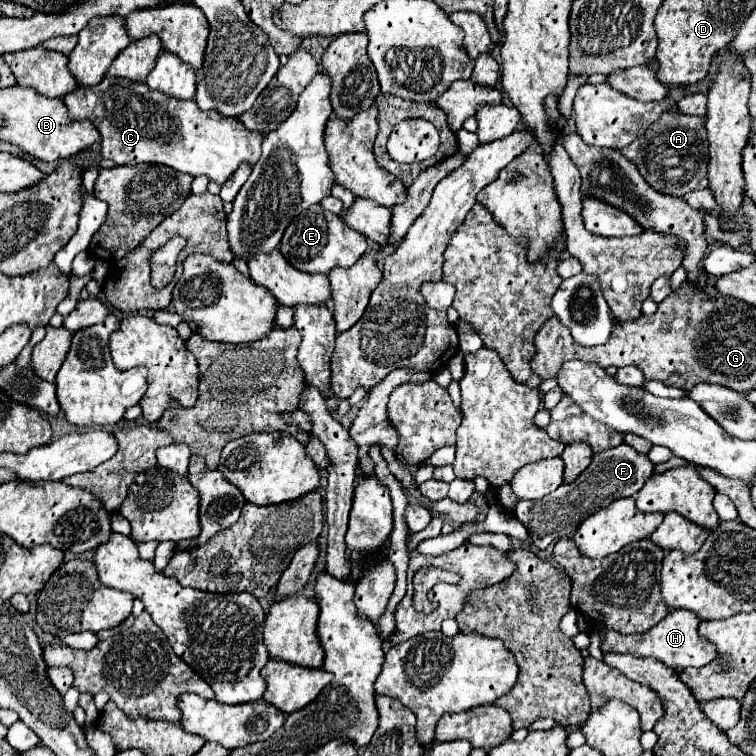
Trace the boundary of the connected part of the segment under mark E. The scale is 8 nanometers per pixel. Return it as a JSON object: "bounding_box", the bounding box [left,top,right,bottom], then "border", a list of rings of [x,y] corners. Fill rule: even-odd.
{"bounding_box":[280,205,366,273],"border":[[[312,205],[304,209],[298,217],[292,219],[292,223],[286,227],[280,253],[286,257],[286,261],[306,273],[328,273],[334,267],[350,267],[354,265],[366,251],[366,237],[352,231],[338,215],[328,213],[320,205]]]}

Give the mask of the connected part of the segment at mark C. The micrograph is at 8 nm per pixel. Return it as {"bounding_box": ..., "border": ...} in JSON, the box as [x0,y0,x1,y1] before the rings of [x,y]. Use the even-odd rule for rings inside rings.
{"bounding_box":[62,77,264,185],"border":[[[104,77],[94,87],[80,87],[74,93],[62,97],[68,107],[70,117],[76,121],[88,119],[102,135],[102,157],[112,159],[116,165],[128,163],[160,163],[168,165],[180,173],[190,175],[206,175],[210,181],[222,185],[242,161],[256,163],[260,159],[260,143],[264,139],[258,131],[248,131],[240,119],[224,117],[218,111],[202,111],[194,99],[178,101],[168,95],[160,95],[160,91],[150,91],[146,83],[132,83],[128,79]]]}

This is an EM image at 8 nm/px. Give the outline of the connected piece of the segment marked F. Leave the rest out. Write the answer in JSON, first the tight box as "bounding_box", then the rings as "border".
{"bounding_box":[512,445,654,551],"border":[[[618,445],[618,447],[602,451],[600,455],[594,455],[592,463],[584,469],[584,473],[574,483],[560,485],[556,491],[536,501],[520,499],[514,503],[512,513],[528,529],[534,547],[542,551],[552,541],[558,541],[562,535],[570,535],[568,527],[564,525],[580,525],[586,517],[590,517],[594,511],[602,507],[608,507],[614,499],[636,495],[644,487],[648,477],[652,475],[652,469],[654,465],[650,463],[646,455],[638,455],[628,445]]]}

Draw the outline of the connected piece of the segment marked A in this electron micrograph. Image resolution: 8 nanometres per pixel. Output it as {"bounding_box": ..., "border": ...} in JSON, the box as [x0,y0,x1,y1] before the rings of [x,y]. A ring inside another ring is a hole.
{"bounding_box":[620,111,708,197],"border":[[[676,111],[664,113],[648,131],[630,143],[630,147],[624,147],[620,151],[624,157],[628,157],[638,171],[644,175],[644,179],[660,193],[682,197],[696,189],[708,187],[708,139],[706,139],[706,117],[690,117],[680,115]]]}

